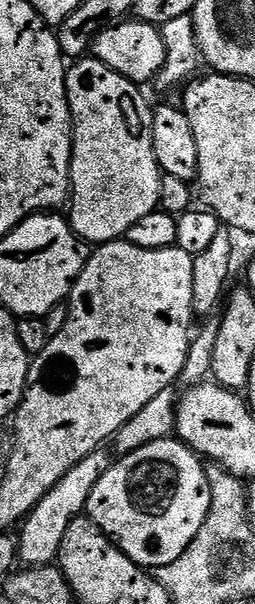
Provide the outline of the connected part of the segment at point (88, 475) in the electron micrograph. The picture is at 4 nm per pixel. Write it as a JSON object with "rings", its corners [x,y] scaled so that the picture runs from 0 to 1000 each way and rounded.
{"rings":[[[686,641],[635,646],[620,659],[588,659],[494,705],[478,705],[420,735],[392,735],[322,765],[306,765],[220,803],[133,838],[133,844],[94,856],[71,874],[71,899],[78,902],[75,932],[94,937],[137,937],[149,934],[200,934],[231,922],[243,891],[259,891],[259,877],[275,864],[318,853],[345,839],[345,826],[384,805],[400,785],[431,778],[451,763],[486,755],[525,752],[525,745],[557,745],[557,738],[588,738],[588,732],[655,728],[690,714],[690,672],[698,667],[698,649]]]}

